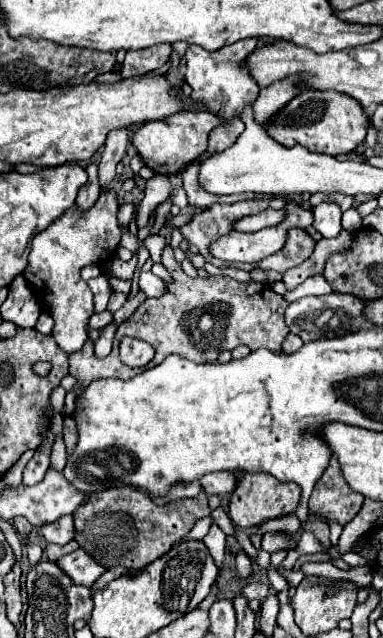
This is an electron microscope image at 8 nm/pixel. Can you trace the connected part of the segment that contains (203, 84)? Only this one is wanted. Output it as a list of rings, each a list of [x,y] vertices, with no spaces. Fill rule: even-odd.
[[[241,39],[233,45],[213,51],[213,53],[203,51],[201,47],[187,47],[185,81],[193,89],[191,101],[211,113],[217,113],[221,119],[225,119],[225,123],[229,123],[233,119],[233,115],[241,115],[241,111],[247,103],[253,105],[255,95],[259,93],[259,85],[255,79],[251,79],[251,73],[247,71],[247,67],[243,63],[255,51],[255,45],[257,45],[257,39]]]

